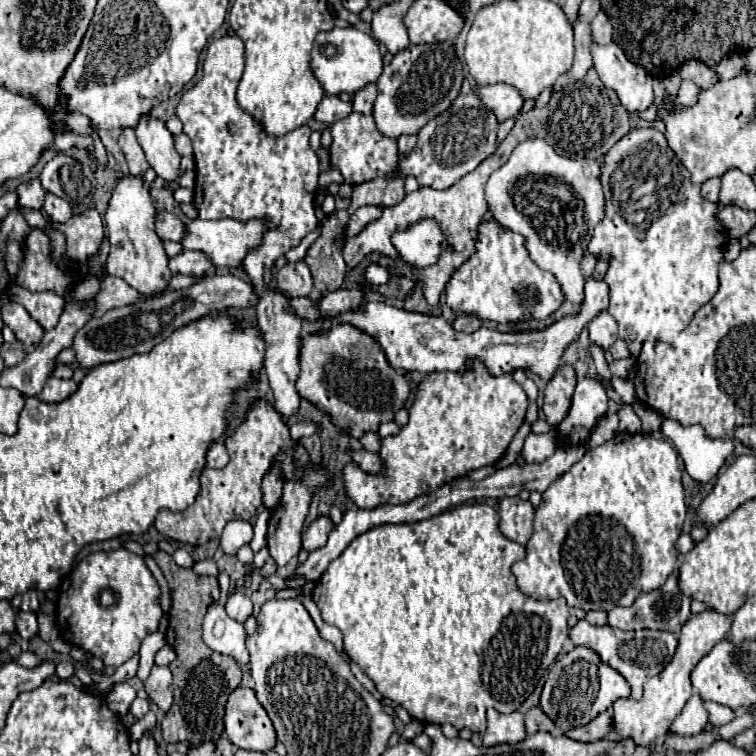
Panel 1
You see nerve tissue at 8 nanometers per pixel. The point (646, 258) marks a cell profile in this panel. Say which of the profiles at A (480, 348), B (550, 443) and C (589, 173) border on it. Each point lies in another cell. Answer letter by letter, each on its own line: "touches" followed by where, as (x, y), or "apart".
A: touches (608, 292)
B: apart
C: touches (604, 205)

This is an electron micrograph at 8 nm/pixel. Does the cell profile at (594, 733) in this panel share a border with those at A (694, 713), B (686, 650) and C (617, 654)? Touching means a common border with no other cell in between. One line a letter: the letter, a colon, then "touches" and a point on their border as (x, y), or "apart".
A: apart
B: touches (611, 722)
C: apart

